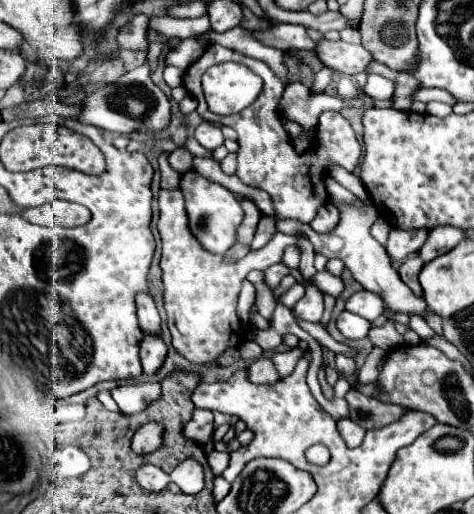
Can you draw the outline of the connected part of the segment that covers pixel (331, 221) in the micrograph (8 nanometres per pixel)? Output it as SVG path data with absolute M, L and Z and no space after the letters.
M324 204L324 206L318 210L316 218L310 222L310 228L312 228L314 232L330 232L330 230L338 224L338 220L340 220L340 214L338 214L336 206Z

